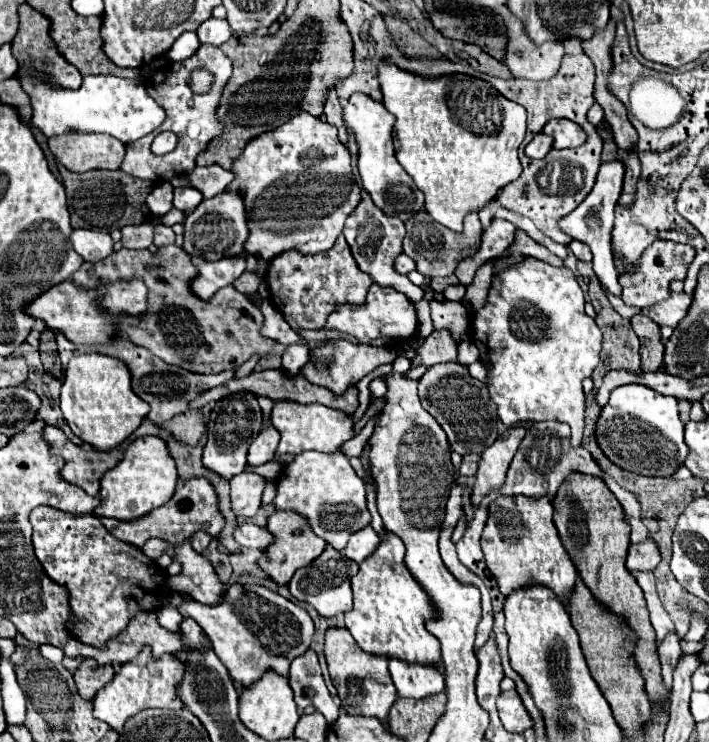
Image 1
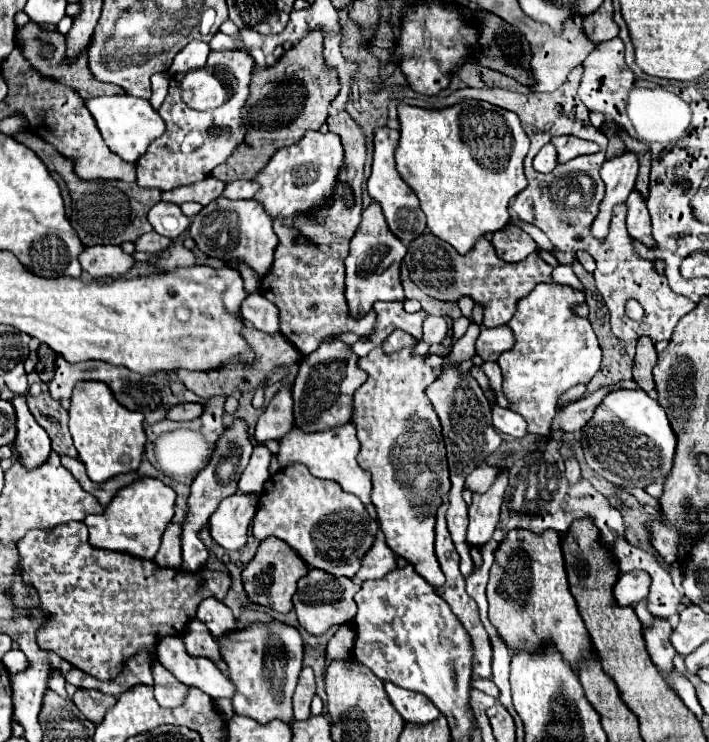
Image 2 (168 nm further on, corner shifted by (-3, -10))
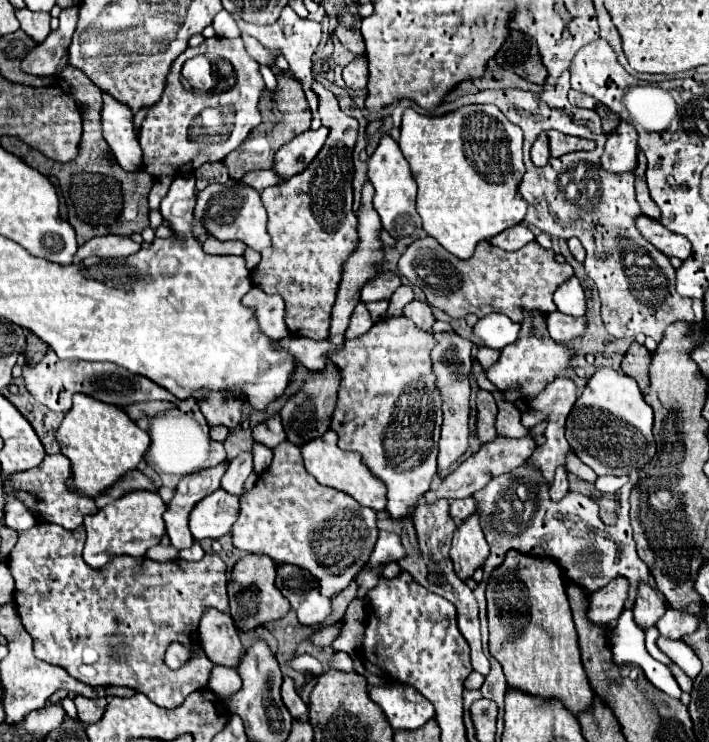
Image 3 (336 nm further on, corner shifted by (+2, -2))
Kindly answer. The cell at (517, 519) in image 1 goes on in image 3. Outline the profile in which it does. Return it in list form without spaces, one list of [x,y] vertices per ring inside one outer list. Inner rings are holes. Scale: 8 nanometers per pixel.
[[[510,549],[488,577],[486,599],[490,653],[500,661],[508,685],[542,697],[558,697],[574,715],[590,707],[594,691],[582,665],[578,633],[558,563],[550,557]]]

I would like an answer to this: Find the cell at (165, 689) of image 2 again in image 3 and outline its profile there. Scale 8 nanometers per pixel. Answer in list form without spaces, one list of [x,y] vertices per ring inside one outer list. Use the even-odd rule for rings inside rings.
[[[38,521],[34,527],[20,531],[18,543],[10,553],[8,567],[16,581],[14,603],[20,611],[22,625],[34,639],[34,655],[46,663],[64,667],[82,683],[128,685],[138,693],[148,695],[148,699],[160,707],[178,707],[190,693],[206,687],[212,661],[198,651],[198,655],[194,655],[186,667],[172,671],[164,663],[164,651],[172,641],[198,649],[196,631],[204,609],[216,607],[220,611],[228,611],[224,561],[216,553],[204,555],[204,559],[198,563],[184,559],[158,563],[148,557],[114,555],[106,567],[94,569],[82,559],[84,539],[86,531],[82,525],[68,531],[58,525]]]

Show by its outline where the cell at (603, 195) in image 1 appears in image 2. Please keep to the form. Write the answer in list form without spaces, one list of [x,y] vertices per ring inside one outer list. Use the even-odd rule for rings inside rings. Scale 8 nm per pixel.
[[[625,151],[623,155],[617,155],[613,159],[607,159],[601,167],[601,179],[605,181],[605,199],[601,203],[601,211],[597,219],[591,225],[591,231],[597,239],[603,239],[609,233],[609,221],[611,221],[611,209],[625,201],[629,193],[635,187],[639,161],[631,151]]]

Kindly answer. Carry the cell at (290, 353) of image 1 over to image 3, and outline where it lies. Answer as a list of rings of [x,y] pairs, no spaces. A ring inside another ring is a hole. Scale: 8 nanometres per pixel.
[[[274,413],[272,417],[268,417],[264,423],[258,423],[252,431],[254,435],[254,441],[260,441],[264,443],[266,447],[274,449],[278,443],[282,443],[286,439],[286,433],[284,433],[284,427],[282,427],[282,419],[278,413]]]

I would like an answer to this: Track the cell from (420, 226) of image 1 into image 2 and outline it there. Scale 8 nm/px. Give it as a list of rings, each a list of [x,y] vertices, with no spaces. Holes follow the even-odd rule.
[[[427,233],[409,245],[405,263],[409,267],[409,279],[425,295],[437,301],[453,301],[453,303],[457,303],[461,297],[471,297],[473,303],[479,303],[483,307],[485,327],[499,327],[507,323],[515,315],[519,299],[527,297],[529,291],[535,289],[535,285],[555,283],[551,275],[553,267],[547,265],[537,251],[519,263],[507,263],[497,257],[493,245],[485,237],[481,237],[475,243],[473,251],[469,251],[467,255],[457,255],[457,251],[449,243]]]

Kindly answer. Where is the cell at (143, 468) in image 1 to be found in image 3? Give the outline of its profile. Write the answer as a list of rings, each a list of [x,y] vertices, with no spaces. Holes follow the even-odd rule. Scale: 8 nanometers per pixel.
[[[130,491],[116,499],[114,503],[102,507],[96,515],[84,517],[84,527],[88,533],[86,547],[84,547],[84,561],[100,569],[106,565],[110,555],[132,555],[132,557],[144,557],[146,551],[160,543],[164,529],[164,515],[166,505],[162,497],[156,491]]]

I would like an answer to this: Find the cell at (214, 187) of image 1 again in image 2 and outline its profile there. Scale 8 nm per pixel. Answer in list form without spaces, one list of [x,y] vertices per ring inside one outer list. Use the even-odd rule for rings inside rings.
[[[233,181],[233,183],[227,183],[223,195],[227,199],[253,199],[257,191],[259,191],[257,181]]]

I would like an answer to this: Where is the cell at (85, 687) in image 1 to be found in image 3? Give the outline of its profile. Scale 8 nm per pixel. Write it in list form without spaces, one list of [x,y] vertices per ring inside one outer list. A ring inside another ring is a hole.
[[[74,697],[74,703],[76,703],[76,709],[78,709],[78,719],[84,721],[84,723],[94,723],[98,721],[102,715],[104,715],[104,709],[108,705],[106,697],[94,697],[94,699],[88,699],[88,697]]]

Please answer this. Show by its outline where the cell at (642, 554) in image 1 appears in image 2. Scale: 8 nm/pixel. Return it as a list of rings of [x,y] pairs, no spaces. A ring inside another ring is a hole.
[[[631,571],[617,579],[613,587],[613,599],[619,607],[635,607],[649,593],[651,577],[645,571]]]

